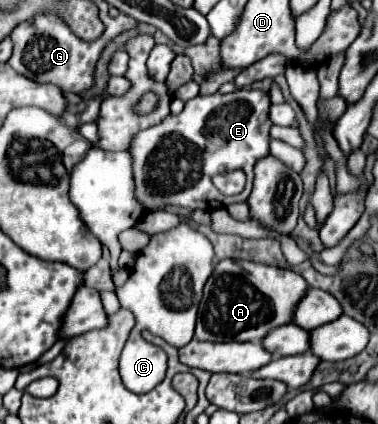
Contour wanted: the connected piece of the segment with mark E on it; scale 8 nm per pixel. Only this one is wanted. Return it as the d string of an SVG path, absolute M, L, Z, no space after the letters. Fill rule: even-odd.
M242 88L234 94L212 94L188 100L180 114L166 116L160 124L134 134L130 142L136 200L146 212L162 206L180 206L190 210L216 210L232 202L244 202L252 190L254 164L268 154L270 138L270 98L268 92ZM244 170L246 188L238 196L222 196L212 184L212 176Z

